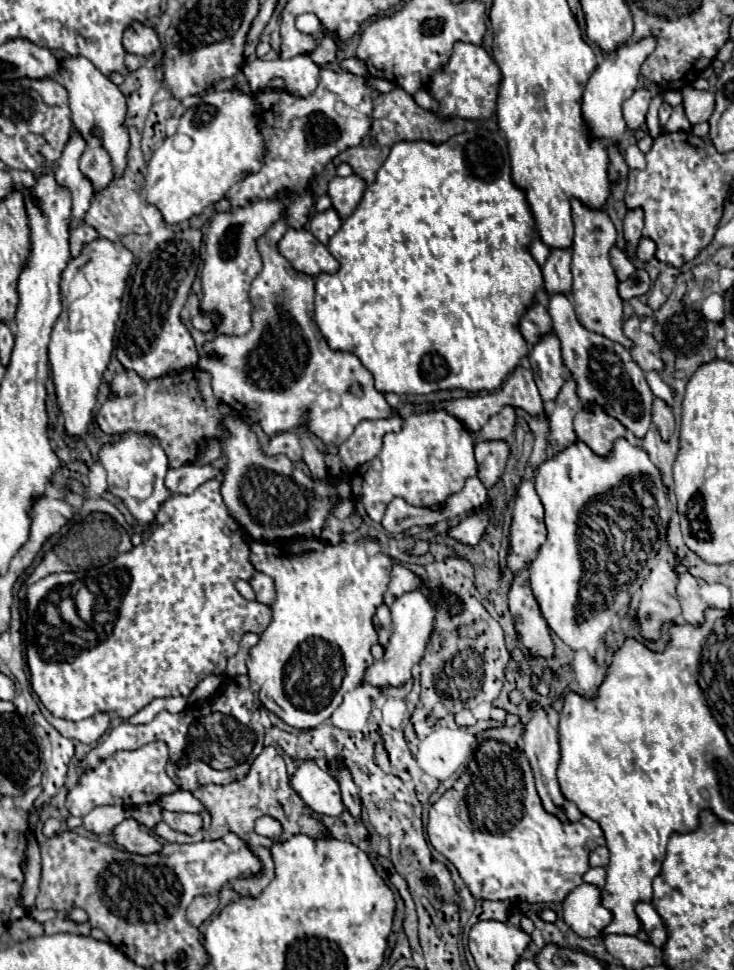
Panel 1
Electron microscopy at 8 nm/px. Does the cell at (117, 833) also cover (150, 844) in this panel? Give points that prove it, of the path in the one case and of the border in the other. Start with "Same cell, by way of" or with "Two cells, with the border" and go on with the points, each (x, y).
Same cell, by way of (134, 832)

